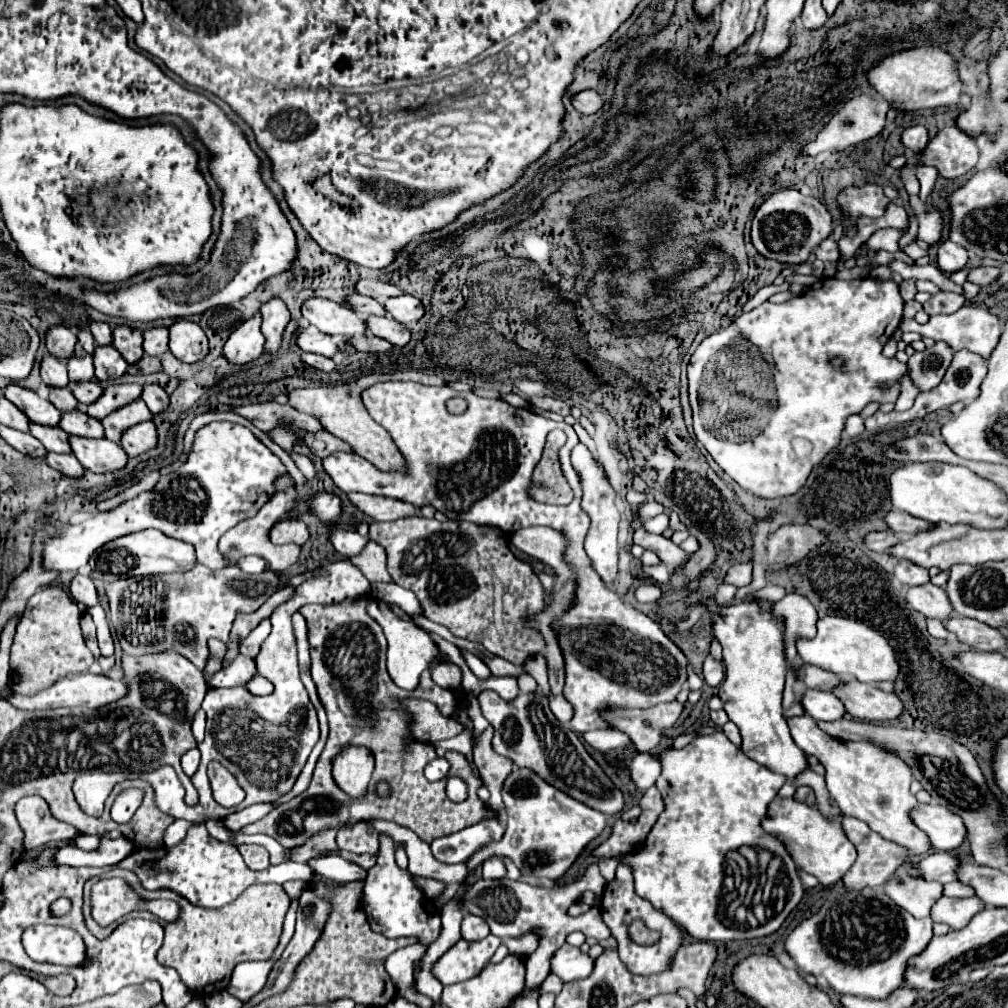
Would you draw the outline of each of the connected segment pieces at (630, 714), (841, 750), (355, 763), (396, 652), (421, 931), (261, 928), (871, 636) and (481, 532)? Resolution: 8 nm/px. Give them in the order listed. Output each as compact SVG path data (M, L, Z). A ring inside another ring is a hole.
M664 702L664 704L656 704L656 706L650 706L646 710L642 708L610 708L610 710L604 710L602 716L606 722L610 722L612 726L620 728L620 730L626 730L626 734L630 734L634 746L640 750L640 752L650 752L652 748L658 746L660 742L660 732L664 728L672 728L674 722L678 720L682 712L682 704L680 702Z
M792 716L788 718L788 726L794 742L806 750L806 754L816 756L824 764L830 796L842 814L864 820L870 830L906 848L912 856L924 856L930 852L930 838L910 818L910 812L916 808L918 800L910 794L912 770L908 764L894 758L894 754L886 754L884 750L870 746L868 742L842 742L830 738L810 716Z
M348 746L334 758L334 780L354 800L366 796L372 770L374 758L368 748Z
M370 600L368 614L372 618L376 618L376 622L384 628L384 634L388 640L388 672L390 672L390 678L394 680L394 684L404 690L418 688L420 675L426 670L426 666L438 656L438 646L430 640L430 636L424 630L394 616L394 612L384 602Z
M378 834L380 852L376 864L368 870L364 886L364 910L370 928L386 938L416 936L430 946L440 934L440 910L414 886L408 870L400 870L394 862L394 840L388 834Z
M254 884L236 902L232 902L226 908L218 908L218 910L192 906L186 898L182 898L180 894L176 894L172 890L156 890L154 898L172 898L182 906L180 918L176 922L168 924L164 944L158 950L158 962L166 964L166 966L174 966L178 970L182 982L192 992L206 992L208 986L226 988L230 984L230 974L236 964L246 962L246 960L268 960L280 942L284 916L290 906L290 898L280 884Z
M826 616L818 620L818 634L812 640L798 642L798 654L806 664L820 666L834 674L842 674L844 678L858 678L858 682L882 682L882 680L896 680L900 674L900 664L896 658L894 648L888 640L876 632L874 628L840 618L840 616Z
M414 516L400 518L394 522L374 522L370 524L368 536L386 548L390 576L396 584L416 594L428 620L448 626L458 638L480 640L486 650L518 666L524 664L528 656L538 654L542 650L542 636L534 630L528 630L522 624L522 616L542 610L544 588L538 576L532 572L530 564L518 560L510 552L508 542L504 540L504 534L500 530L476 526L472 522L438 522L434 518L428 520L422 516Z

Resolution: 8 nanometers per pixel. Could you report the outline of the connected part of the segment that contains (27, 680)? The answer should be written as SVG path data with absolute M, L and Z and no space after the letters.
M46 586L38 590L30 598L26 612L16 626L16 636L10 652L12 690L18 694L36 694L42 688L50 688L50 684L54 684L58 678L93 674L92 662L94 658L80 634L80 610L72 596L60 586Z

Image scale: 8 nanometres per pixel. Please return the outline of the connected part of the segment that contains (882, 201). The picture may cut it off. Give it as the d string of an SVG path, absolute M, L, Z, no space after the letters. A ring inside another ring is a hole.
M866 184L862 188L846 188L838 198L840 208L844 210L844 214L850 216L852 224L856 224L856 218L860 214L870 218L882 216L888 202L890 200L884 196L882 188L876 184Z

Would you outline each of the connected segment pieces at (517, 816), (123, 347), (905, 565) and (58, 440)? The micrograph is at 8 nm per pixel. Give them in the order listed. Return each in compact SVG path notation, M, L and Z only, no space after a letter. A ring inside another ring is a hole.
M514 768L504 782L502 798L508 814L506 832L502 840L482 846L466 860L468 872L474 872L478 864L490 856L508 856L522 876L558 880L570 870L582 850L606 828L606 816L602 812L582 806L582 802L574 802L568 794L560 794L560 790L542 782L536 774L530 774L530 770Z
M116 326L112 334L114 334L112 346L122 354L122 358L128 364L136 364L144 356L142 332L140 330L136 330L132 326Z
M898 562L894 574L900 580L900 584L906 586L906 588L922 586L922 584L928 582L928 570L920 568L920 566L914 566L912 562Z
M30 424L30 434L34 438L38 438L48 452L72 454L72 448L70 448L70 442L68 442L68 434L58 426L56 428L48 428L48 426Z

